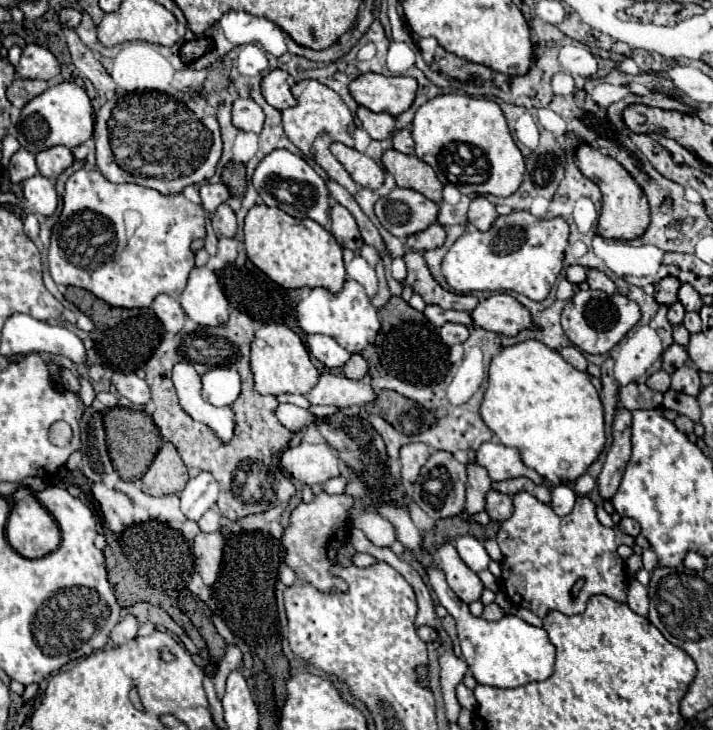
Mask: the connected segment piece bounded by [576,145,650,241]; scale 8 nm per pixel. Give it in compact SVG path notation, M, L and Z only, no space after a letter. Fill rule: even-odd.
M588 145L578 147L576 161L578 161L578 169L586 177L590 177L590 181L594 181L602 191L602 211L600 211L598 229L596 229L598 235L606 237L606 239L622 239L622 241L640 237L646 231L646 225L650 223L650 211L648 211L642 189L630 177L630 173L616 159L602 155L600 151L596 151Z

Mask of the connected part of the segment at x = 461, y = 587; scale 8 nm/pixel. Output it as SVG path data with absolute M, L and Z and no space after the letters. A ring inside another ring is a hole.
M452 543L442 545L432 555L432 561L434 561L434 565L438 565L444 571L450 589L464 603L472 603L472 601L478 601L480 599L480 595L484 591L484 585L478 579L478 575L464 565L464 561L460 559L460 555L456 553L456 549L454 549Z

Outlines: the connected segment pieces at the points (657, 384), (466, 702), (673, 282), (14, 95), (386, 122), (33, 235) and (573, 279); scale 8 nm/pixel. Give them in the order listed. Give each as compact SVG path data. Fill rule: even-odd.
M660 369L660 371L656 371L656 373L652 373L652 375L648 377L646 385L648 385L650 389L654 389L654 391L666 393L666 391L670 389L670 375L668 375L664 369Z
M460 683L460 685L456 687L456 697L458 697L458 703L460 703L462 707L466 707L466 709L470 709L470 711L476 709L476 697L474 697L474 693L472 693L468 687L464 687L464 683Z
M664 277L662 281L658 281L654 285L654 299L660 303L660 305L674 305L678 301L678 289L680 289L680 281L676 277Z
M14 79L14 83L8 87L8 101L22 109L30 99L38 97L40 93L44 93L50 87L48 81L30 81L30 79Z
M358 107L356 117L362 123L362 129L372 137L372 139L386 139L394 131L394 117L388 113L374 113L366 107Z
M26 215L26 219L24 219L24 231L26 231L26 235L30 237L30 239L38 239L38 231L40 231L40 225L38 225L38 219L36 219L36 215Z
M568 267L566 269L566 279L574 285L580 285L586 281L586 269L584 267Z

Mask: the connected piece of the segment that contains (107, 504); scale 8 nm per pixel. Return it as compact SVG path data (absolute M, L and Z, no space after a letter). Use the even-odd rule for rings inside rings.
M92 485L92 497L100 505L100 513L108 529L120 533L122 529L132 525L132 503L126 495L104 485Z

